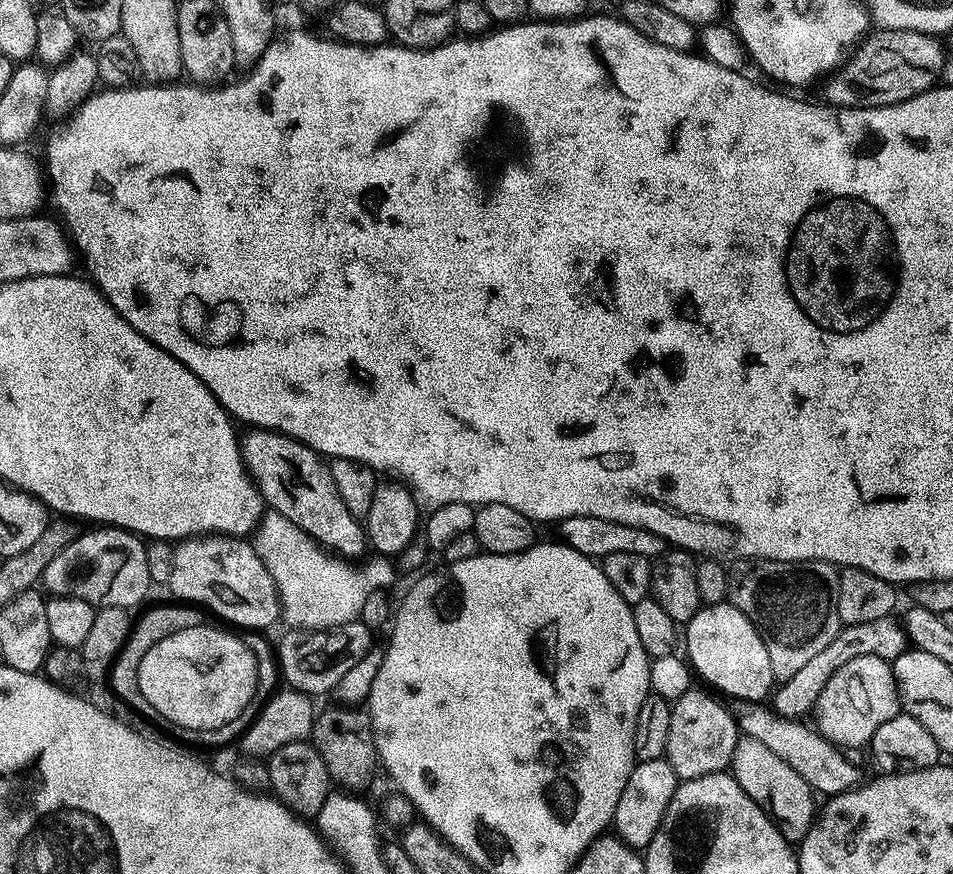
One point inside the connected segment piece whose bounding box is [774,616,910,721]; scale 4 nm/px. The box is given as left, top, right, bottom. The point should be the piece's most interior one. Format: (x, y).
(882, 638)

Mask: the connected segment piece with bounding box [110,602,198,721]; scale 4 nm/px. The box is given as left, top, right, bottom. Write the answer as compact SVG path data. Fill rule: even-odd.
M183 602L171 603L156 604L153 608L145 607L139 613L141 616L135 617L132 633L126 638L110 669L110 687L117 698L123 700L137 717L145 716L146 719L153 721L157 719L156 711L154 706L150 706L150 702L146 702L146 698L142 698L142 690L138 686L138 666L142 666L142 658L146 658L147 652L152 647L158 646L162 638L170 638L170 634L178 634L178 630L190 630L190 626L198 622L197 609L193 605Z

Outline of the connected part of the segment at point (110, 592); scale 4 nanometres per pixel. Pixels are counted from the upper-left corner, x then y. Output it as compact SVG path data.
M96 526L91 530L93 532L84 532L81 536L79 533L58 553L54 562L46 566L43 587L53 595L82 598L82 602L95 609L110 606L139 609L145 603L143 600L148 591L154 588L150 569L146 567L145 541L135 532L126 532L122 528Z

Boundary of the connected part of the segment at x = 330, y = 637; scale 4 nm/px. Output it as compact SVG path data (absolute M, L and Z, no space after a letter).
M359 618L333 628L292 628L281 638L280 648L278 644L279 675L287 687L309 694L331 693L342 674L362 662L362 657L374 647L372 636L373 629L368 628Z

